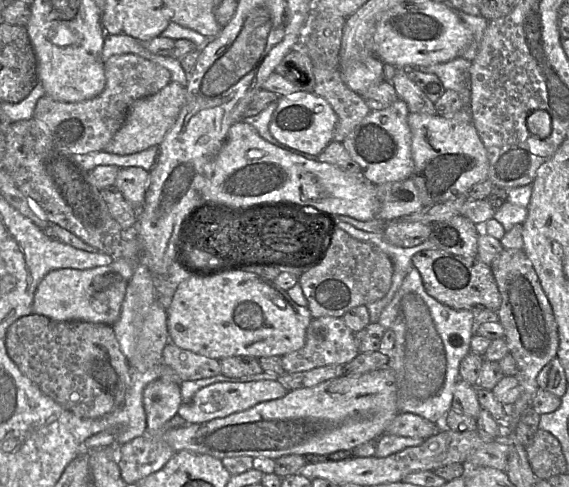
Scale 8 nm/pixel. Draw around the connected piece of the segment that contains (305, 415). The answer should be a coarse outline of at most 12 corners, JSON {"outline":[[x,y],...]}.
{"outline":[[388,366],[199,424],[177,383],[143,389],[174,452],[275,460],[351,451],[399,414]]}

